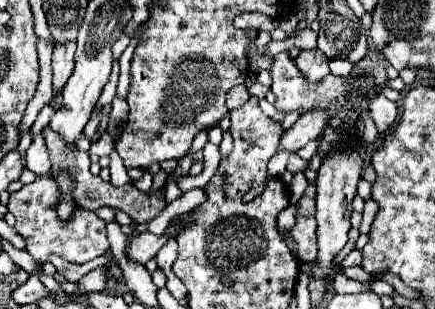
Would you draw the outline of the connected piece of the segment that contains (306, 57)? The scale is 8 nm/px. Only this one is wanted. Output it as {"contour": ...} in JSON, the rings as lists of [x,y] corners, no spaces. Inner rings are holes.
{"contour":[[[301,51],[301,55],[295,59],[295,65],[299,67],[299,71],[303,73],[303,77],[307,77],[309,83],[317,83],[321,81],[325,75],[329,75],[329,65],[327,65],[327,57],[319,51]]]}

